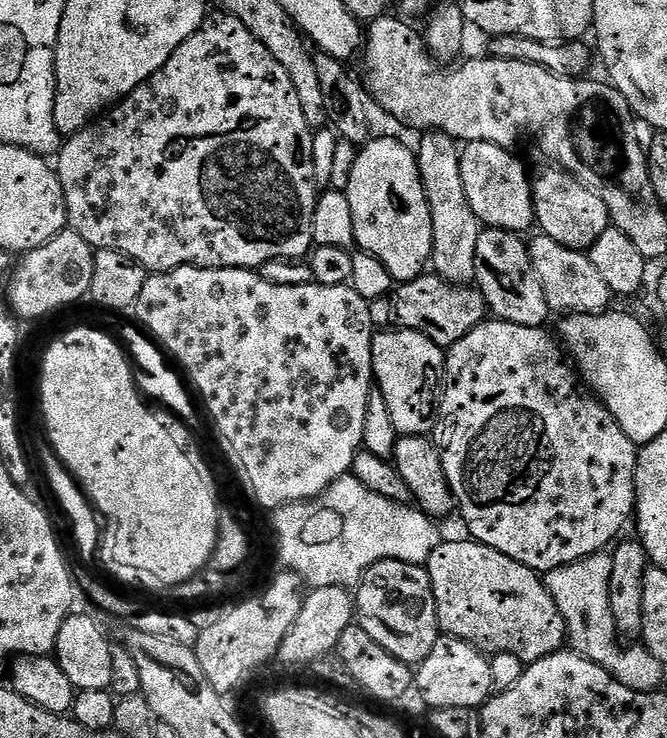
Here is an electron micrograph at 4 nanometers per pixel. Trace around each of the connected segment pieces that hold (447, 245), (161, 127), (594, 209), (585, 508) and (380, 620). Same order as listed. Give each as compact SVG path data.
M429 132L419 138L420 148L415 149L416 161L422 178L422 190L426 190L426 202L430 206L430 222L434 226L430 268L443 280L464 286L476 279L476 247L482 225L474 210L470 210L466 186L462 186L462 148L445 132Z
M216 14L216 17L209 19L200 25L200 29L194 34L190 34L190 38L186 38L186 42L182 42L182 46L178 46L174 50L174 54L170 54L170 58L166 62L166 66L162 66L153 76L145 83L139 84L137 88L124 97L118 104L113 104L107 112L103 113L102 118L97 118L88 124L81 132L67 137L59 145L58 155L54 160L54 171L57 179L60 180L60 193L64 196L64 209L67 212L66 224L71 232L78 234L78 238L82 238L82 242L86 242L94 250L101 252L117 252L126 258L133 260L135 264L139 264L145 273L155 274L158 272L169 272L175 268L182 266L194 266L195 268L246 268L249 270L258 270L266 262L274 262L275 260L300 260L309 255L310 249L313 247L312 239L312 209L318 199L318 189L312 182L312 157L310 155L310 129L308 123L304 121L304 115L300 109L298 102L298 94L294 90L294 82L290 82L290 78L286 74L286 70L282 66L278 66L278 62L266 50L266 46L262 46L255 38L254 34L250 34L246 30L246 26L242 26L242 22L238 22L232 16Z
M552 171L556 172L544 172L532 180L532 201L539 231L554 238L554 242L562 242L562 246L567 248L587 250L610 227L606 206L598 194L582 186L582 182L574 179L569 172Z
M495 318L485 319L484 323L470 330L466 338L462 338L447 349L444 357L442 391L438 397L438 407L430 433L432 445L440 455L446 482L456 500L458 516L464 519L464 524L468 527L467 535L480 544L498 550L498 554L506 554L506 558L514 558L514 562L526 566L537 574L549 572L558 566L566 566L570 562L578 562L582 558L593 556L596 552L605 551L627 524L629 527L636 507L637 445L633 444L630 438L626 438L626 434L622 434L622 426L618 426L616 419L604 409L595 395L585 391L578 379L577 369L570 363L557 337L553 333L552 336L544 328L518 326L514 322Z
M379 560L374 566L370 566L360 579L354 592L356 602L355 619L358 627L366 630L382 650L394 654L402 663L409 666L418 666L434 650L434 642L439 640L442 633L440 623L436 620L436 603L432 593L432 583L428 577L427 567L419 564L407 564L397 560Z

